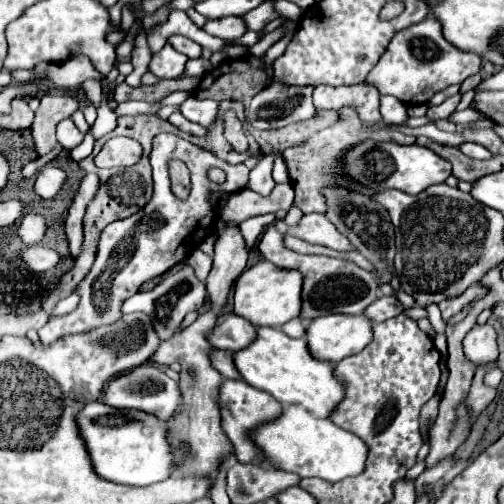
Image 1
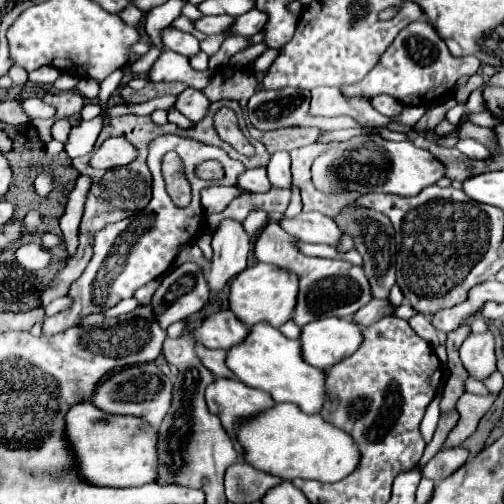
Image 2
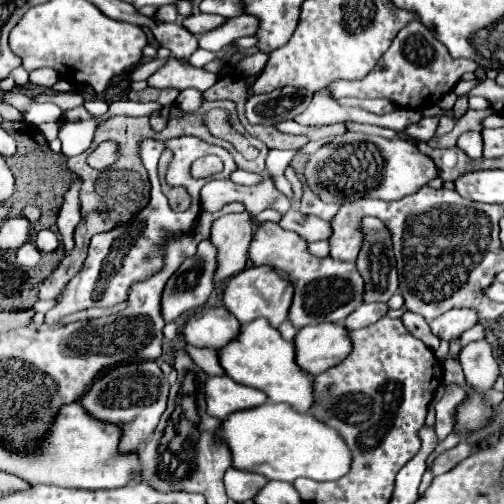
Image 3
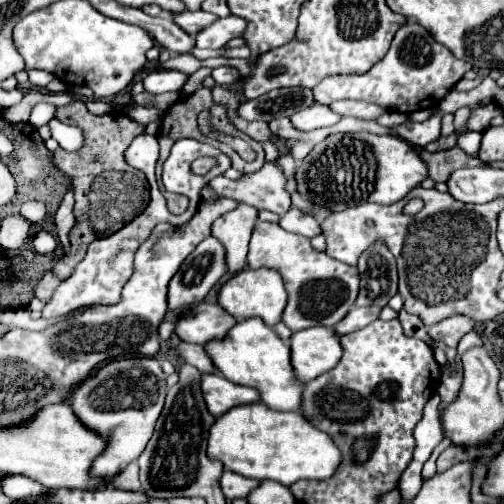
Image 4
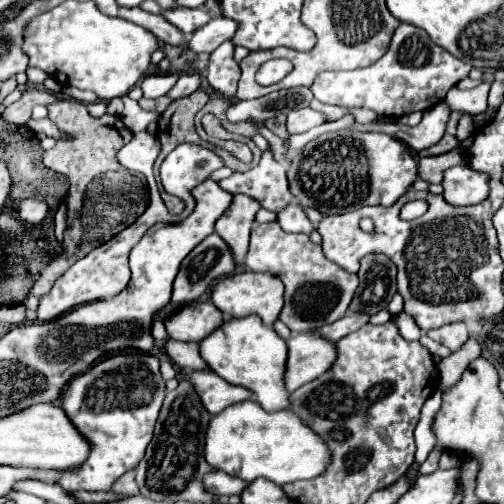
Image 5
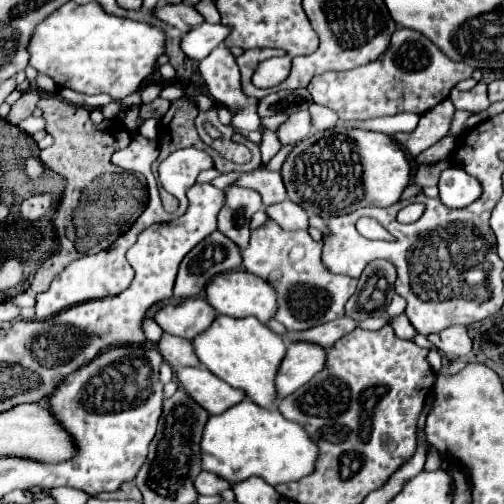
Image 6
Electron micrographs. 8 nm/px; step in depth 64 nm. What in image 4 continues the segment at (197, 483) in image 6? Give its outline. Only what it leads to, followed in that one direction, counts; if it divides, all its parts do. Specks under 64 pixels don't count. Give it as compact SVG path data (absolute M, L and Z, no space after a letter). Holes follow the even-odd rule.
M228 470L220 476L220 488L222 488L222 492L224 492L224 496L228 500L232 500L232 498L246 498L248 492L252 488L256 488L256 486L258 486L256 480L242 478L240 474L232 474Z

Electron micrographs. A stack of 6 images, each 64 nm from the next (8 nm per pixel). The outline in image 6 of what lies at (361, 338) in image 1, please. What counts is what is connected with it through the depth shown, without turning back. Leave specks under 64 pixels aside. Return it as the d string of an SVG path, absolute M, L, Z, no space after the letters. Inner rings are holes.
M308 342L288 344L286 356L280 364L280 372L276 374L276 392L278 398L284 398L306 384L316 372L324 368L326 352L324 348Z

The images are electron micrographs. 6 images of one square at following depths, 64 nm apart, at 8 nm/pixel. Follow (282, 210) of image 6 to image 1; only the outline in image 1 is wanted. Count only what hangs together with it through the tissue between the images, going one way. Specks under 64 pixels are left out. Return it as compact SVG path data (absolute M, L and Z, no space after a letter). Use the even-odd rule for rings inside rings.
M304 214L296 226L288 226L284 220L278 220L276 228L282 234L296 236L310 244L320 244L332 250L354 250L348 238L344 238L324 214Z

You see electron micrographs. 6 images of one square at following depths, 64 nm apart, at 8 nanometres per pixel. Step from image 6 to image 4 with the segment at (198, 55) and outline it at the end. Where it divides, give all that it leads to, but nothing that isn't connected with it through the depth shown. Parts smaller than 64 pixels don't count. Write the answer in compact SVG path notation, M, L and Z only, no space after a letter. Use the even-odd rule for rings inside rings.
M238 16L218 18L214 24L196 34L196 48L222 48L228 40L240 36L244 28L246 20Z

